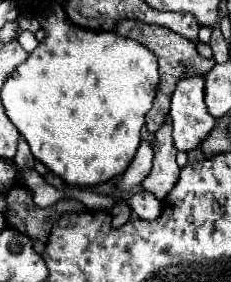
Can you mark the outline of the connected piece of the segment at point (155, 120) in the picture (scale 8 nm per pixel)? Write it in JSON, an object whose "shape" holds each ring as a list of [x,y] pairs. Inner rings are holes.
{"shape":[[[125,19],[125,21],[121,21],[121,23],[117,25],[117,35],[139,41],[141,45],[149,47],[149,49],[157,55],[157,59],[159,59],[161,83],[159,83],[157,97],[155,97],[155,101],[153,101],[151,111],[147,113],[147,123],[145,123],[147,131],[149,131],[149,133],[155,133],[155,131],[165,123],[165,119],[167,119],[167,115],[169,115],[171,95],[173,95],[177,83],[179,83],[183,77],[189,75],[189,67],[191,67],[191,75],[205,75],[205,73],[209,73],[209,71],[213,69],[215,59],[203,59],[203,57],[199,57],[199,53],[197,53],[193,41],[185,39],[185,37],[179,35],[179,33],[173,33],[173,31],[167,29],[167,27],[159,27],[159,25],[147,25],[147,23],[141,23],[141,21]]]}

